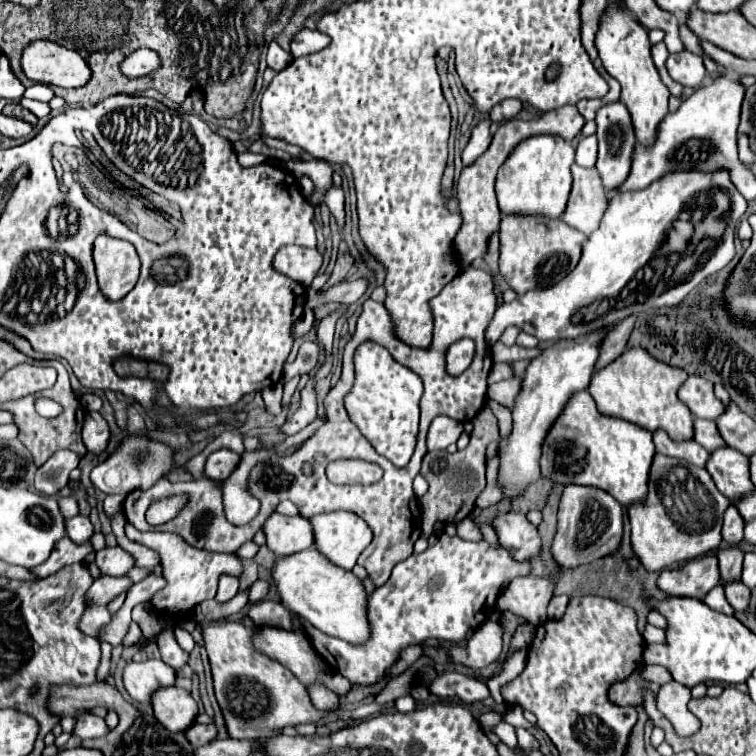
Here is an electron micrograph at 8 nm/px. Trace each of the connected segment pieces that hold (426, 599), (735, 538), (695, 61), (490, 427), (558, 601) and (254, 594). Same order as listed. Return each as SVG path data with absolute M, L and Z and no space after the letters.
M439 537L433 547L427 547L419 555L395 565L389 581L369 595L369 621L371 639L363 645L351 645L347 641L325 635L307 621L305 633L311 639L321 659L335 671L357 685L375 685L387 677L395 659L409 645L419 645L425 639L447 639L461 643L471 631L475 631L495 609L499 587L503 581L529 575L529 563L511 561L511 555L503 547L493 547L487 541L465 541L461 537Z
M731 507L725 511L725 519L723 519L723 541L731 547L739 545L743 541L743 527L745 521L741 517L741 513L737 511L737 507Z
M691 51L669 55L667 71L677 83L681 83L683 87L693 87L693 89L697 89L707 77L703 59Z
M483 407L475 419L473 419L473 433L471 433L471 441L463 451L457 451L453 455L449 455L447 451L429 451L423 457L423 465L421 465L421 475L427 479L429 483L429 491L421 497L421 507L423 507L423 525L421 525L421 533L423 537L429 537L433 533L433 525L435 521L441 523L459 523L461 519L465 519L471 509L475 507L475 499L477 495L485 489L487 479L485 479L485 451L487 445L499 439L499 427L497 427L497 419L491 413L489 407Z
M559 595L559 597L553 597L549 601L549 607L547 607L547 615L549 619L561 619L565 609L567 609L567 603L569 603L569 597L567 595Z
M255 581L255 583L251 585L249 601L251 601L251 603L255 603L255 601L261 601L261 599L265 599L265 595L269 593L269 589L271 589L271 585L269 585L267 581Z

